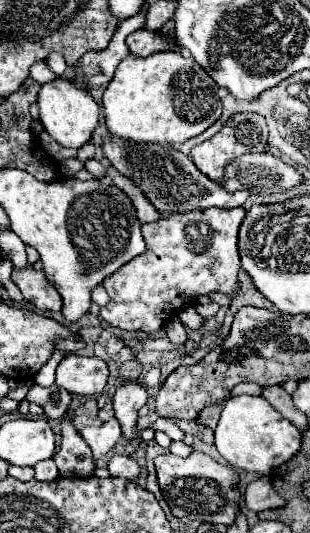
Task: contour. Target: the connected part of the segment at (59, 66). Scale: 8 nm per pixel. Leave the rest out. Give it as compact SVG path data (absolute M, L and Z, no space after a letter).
M52 52L49 54L46 58L46 63L57 76L62 76L67 68L66 61L59 52Z

